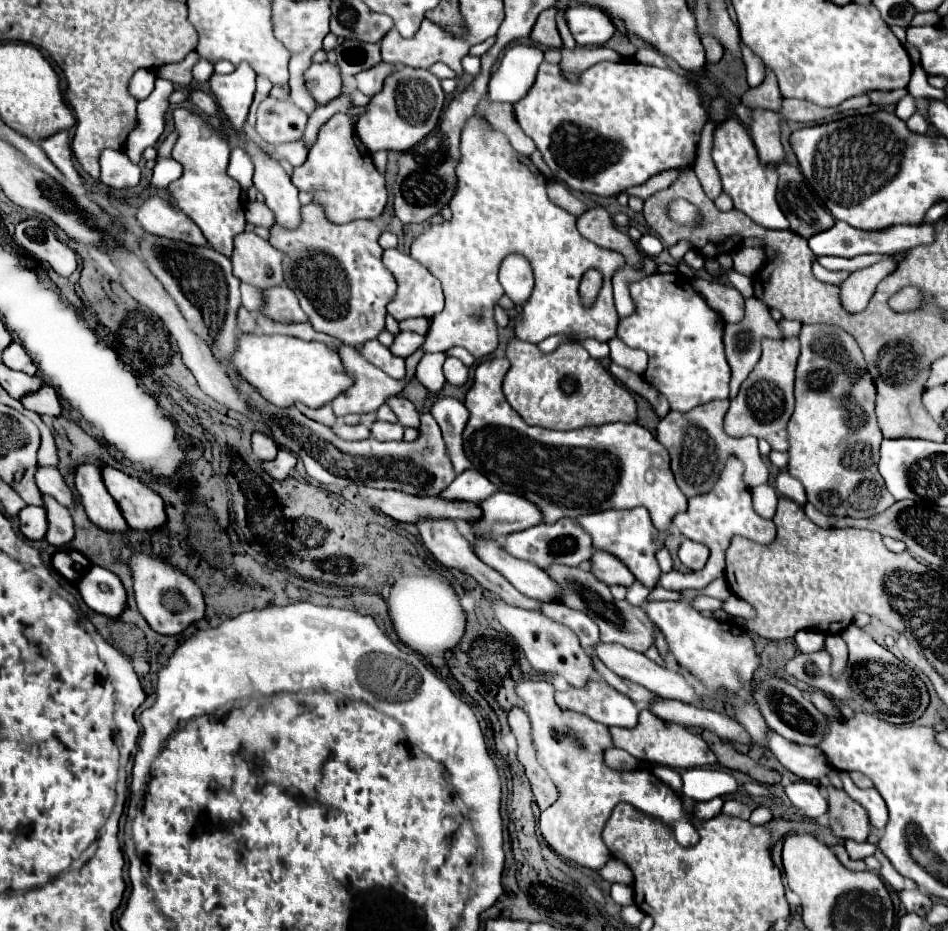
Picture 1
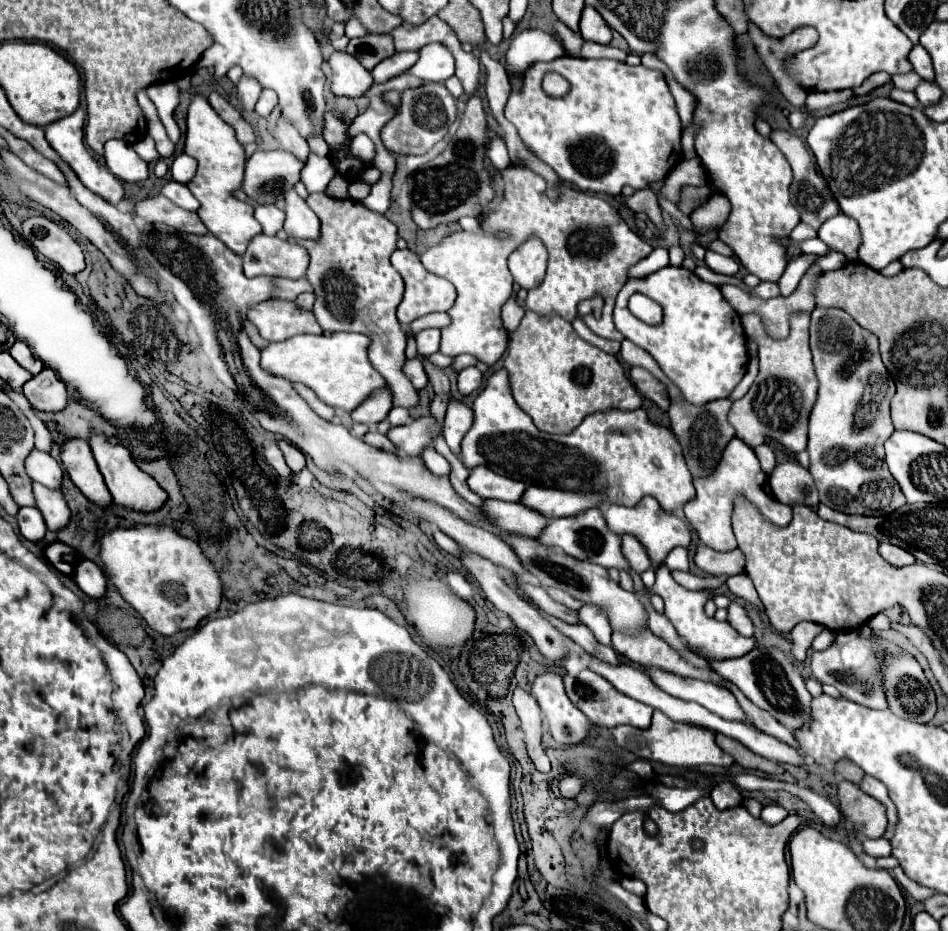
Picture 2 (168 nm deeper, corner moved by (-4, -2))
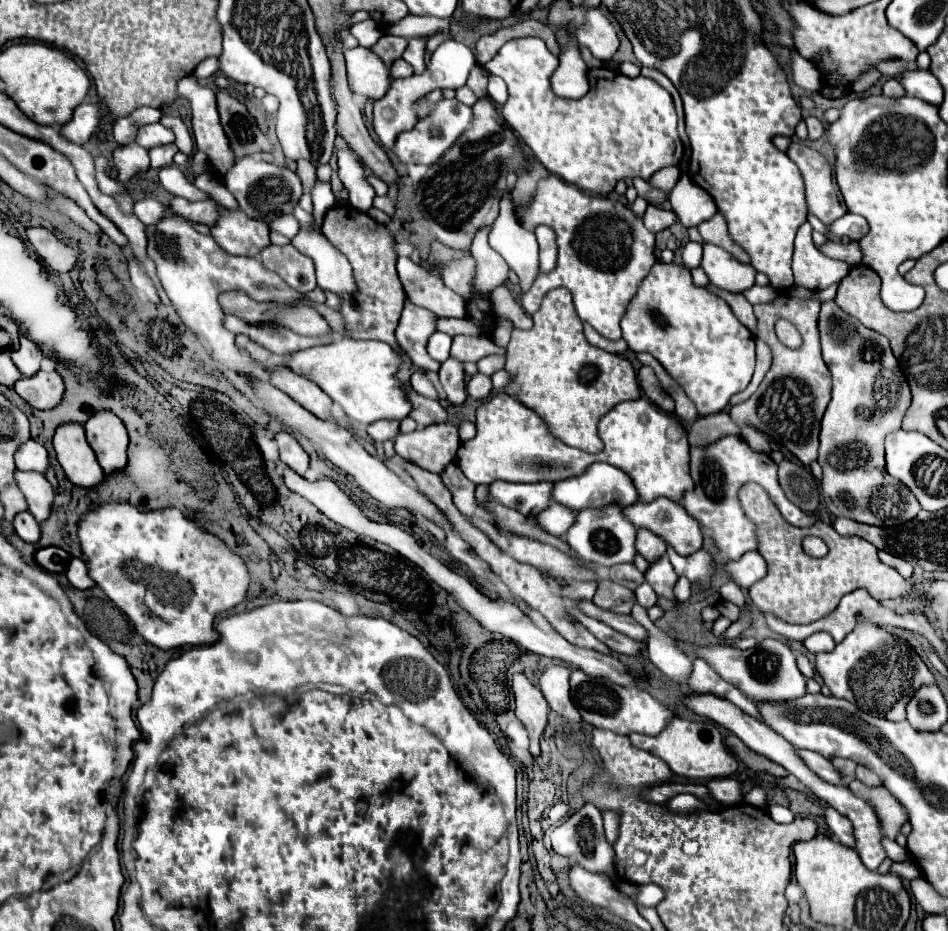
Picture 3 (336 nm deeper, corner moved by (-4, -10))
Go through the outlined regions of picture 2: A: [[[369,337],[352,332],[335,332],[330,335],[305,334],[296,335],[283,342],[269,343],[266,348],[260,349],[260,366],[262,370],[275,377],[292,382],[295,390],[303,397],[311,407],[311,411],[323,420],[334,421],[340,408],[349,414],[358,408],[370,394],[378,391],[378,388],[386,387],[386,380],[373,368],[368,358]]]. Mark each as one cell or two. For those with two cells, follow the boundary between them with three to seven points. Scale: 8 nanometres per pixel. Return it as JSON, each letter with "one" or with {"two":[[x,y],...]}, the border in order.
{"A":{"two":[[293,384],[295,382],[303,383],[324,403],[331,405],[337,411]]}}

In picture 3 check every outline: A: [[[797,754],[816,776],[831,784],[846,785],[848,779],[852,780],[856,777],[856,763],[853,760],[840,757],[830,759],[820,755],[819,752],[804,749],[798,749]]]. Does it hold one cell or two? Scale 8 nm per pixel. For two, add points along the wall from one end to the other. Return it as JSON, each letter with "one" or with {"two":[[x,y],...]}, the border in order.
{"A":{"two":[[831,759],[830,762],[847,779]]}}

